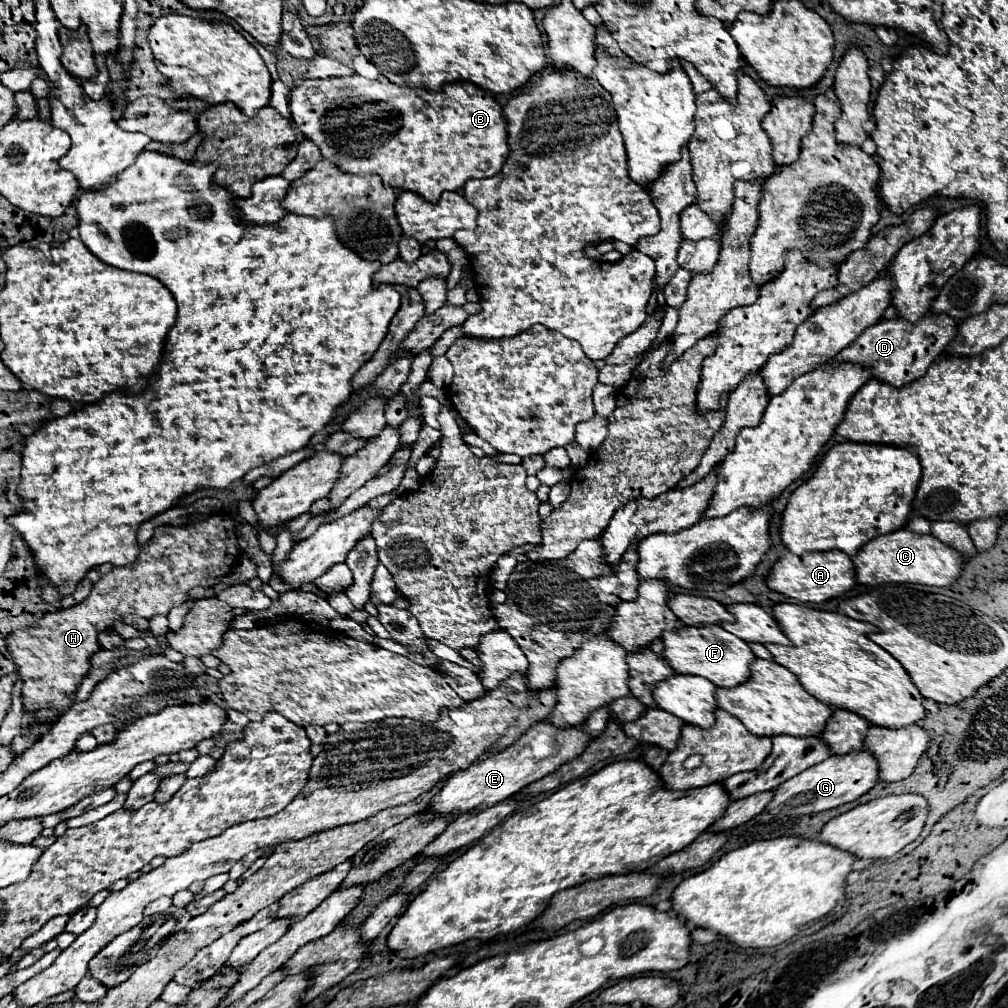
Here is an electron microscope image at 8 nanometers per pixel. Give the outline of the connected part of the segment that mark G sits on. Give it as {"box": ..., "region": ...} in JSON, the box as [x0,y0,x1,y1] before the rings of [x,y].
{"box":[765,750,879,816],"region":[[[865,750],[857,754],[847,756],[829,756],[827,760],[807,768],[805,772],[789,778],[781,786],[775,788],[773,800],[765,808],[769,814],[785,814],[785,816],[803,816],[803,814],[817,814],[831,808],[837,808],[841,804],[853,802],[859,796],[863,796],[869,788],[873,788],[879,780],[877,774],[877,762],[873,762],[871,754],[865,754]]]}

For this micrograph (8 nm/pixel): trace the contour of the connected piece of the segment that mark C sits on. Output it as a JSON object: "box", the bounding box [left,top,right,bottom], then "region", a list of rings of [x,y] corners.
{"box":[853,528,963,586],"region":[[[905,528],[873,538],[853,558],[855,580],[865,586],[877,584],[927,584],[927,586],[949,586],[963,566],[963,558],[949,546],[941,544],[935,536],[913,534]]]}

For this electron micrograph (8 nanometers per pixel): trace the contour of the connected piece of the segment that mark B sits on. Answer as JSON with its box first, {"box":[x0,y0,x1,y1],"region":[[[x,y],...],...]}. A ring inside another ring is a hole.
{"box":[289,74,509,204],"region":[[[359,74],[327,80],[301,80],[299,86],[291,90],[289,108],[301,134],[317,144],[321,156],[333,162],[339,170],[357,176],[377,174],[385,186],[415,192],[431,204],[435,204],[445,190],[459,192],[471,178],[491,178],[501,170],[509,154],[501,106],[489,92],[469,82],[453,82],[445,84],[439,92],[429,92],[421,88],[393,86],[385,76],[379,76],[375,82],[369,82]],[[389,116],[399,116],[399,120],[393,124]]]}

